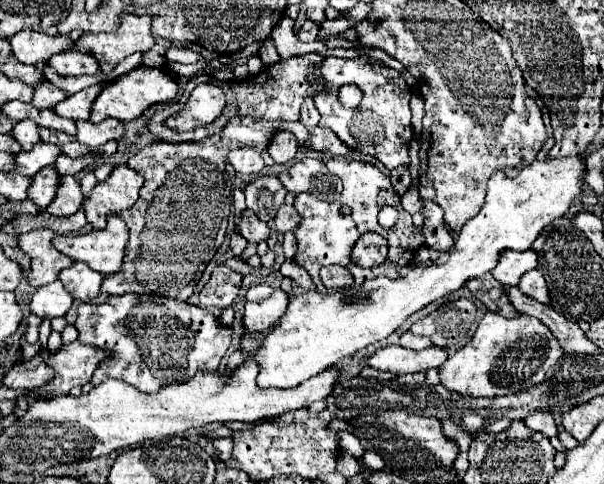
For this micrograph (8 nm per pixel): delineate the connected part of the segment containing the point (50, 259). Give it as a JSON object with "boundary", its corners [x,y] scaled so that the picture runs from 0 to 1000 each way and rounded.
{"boundary":[[[76,471],[30,488],[30,508],[36,512],[40,525],[46,525],[53,533],[46,583],[56,595],[89,583],[96,574],[96,562],[119,545],[116,533],[103,529],[86,508],[86,492],[89,492],[89,479],[76,475]]]}

